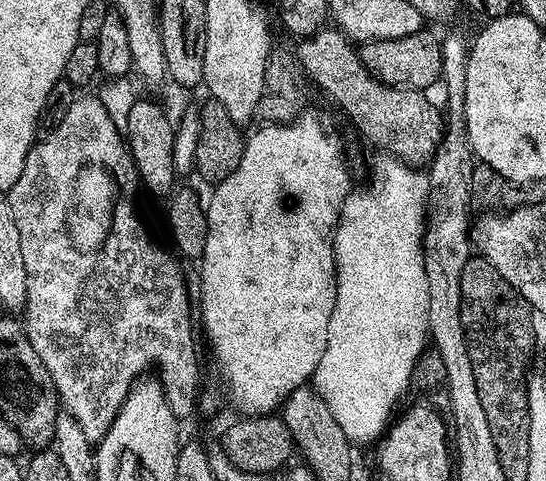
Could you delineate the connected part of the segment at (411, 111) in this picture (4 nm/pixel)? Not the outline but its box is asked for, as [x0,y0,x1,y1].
[297,29,445,165]

